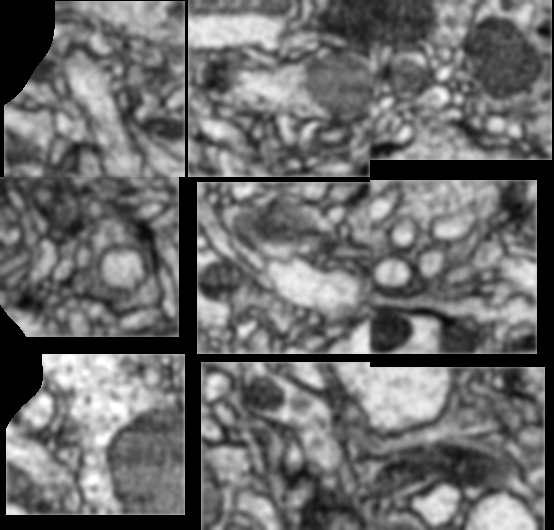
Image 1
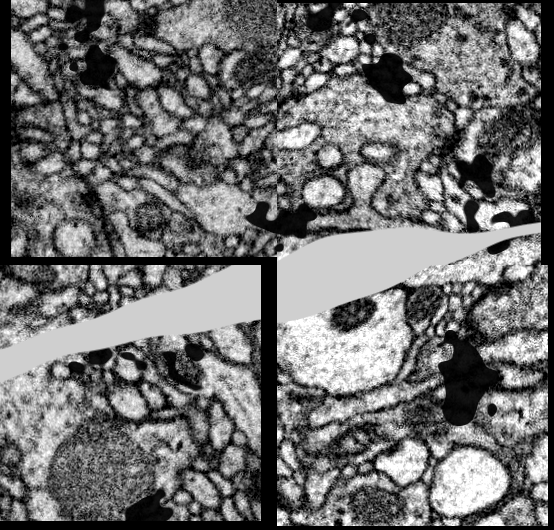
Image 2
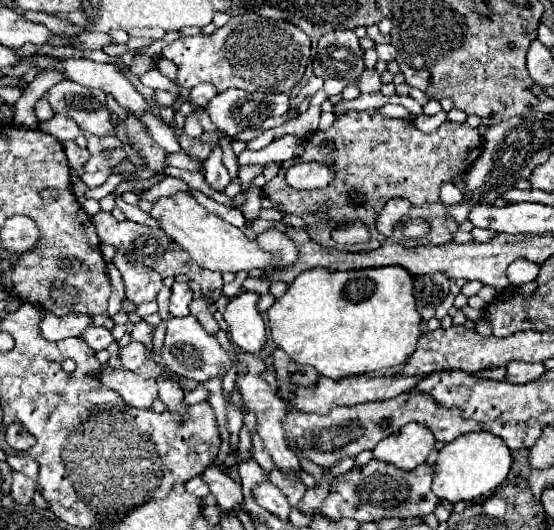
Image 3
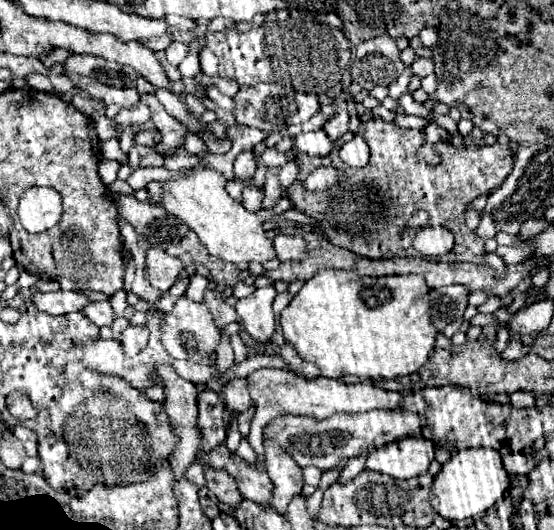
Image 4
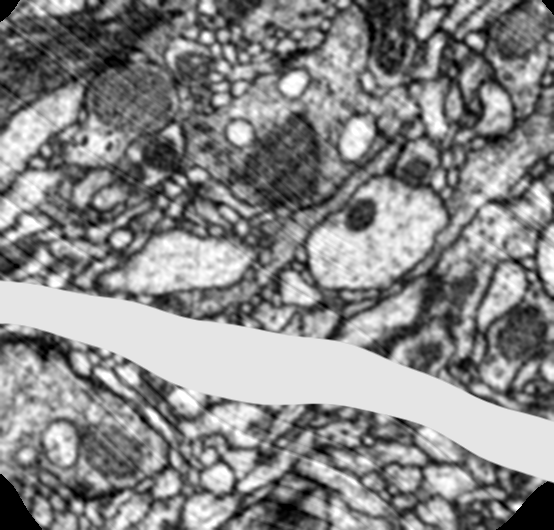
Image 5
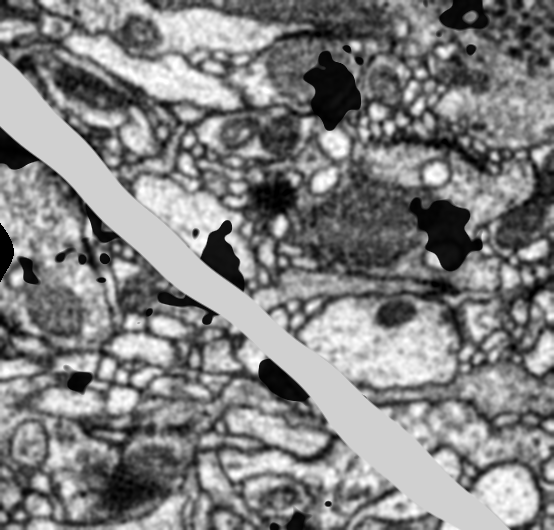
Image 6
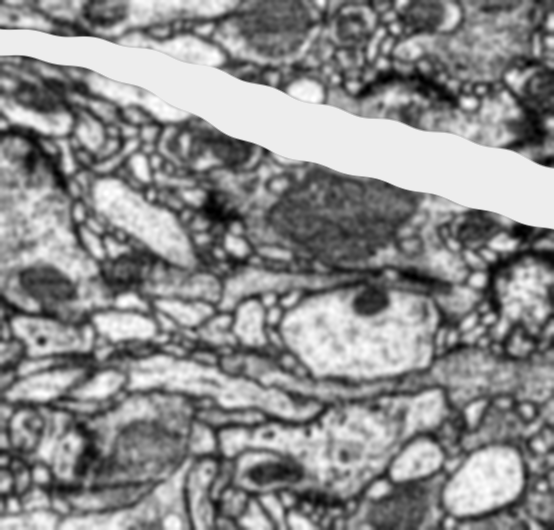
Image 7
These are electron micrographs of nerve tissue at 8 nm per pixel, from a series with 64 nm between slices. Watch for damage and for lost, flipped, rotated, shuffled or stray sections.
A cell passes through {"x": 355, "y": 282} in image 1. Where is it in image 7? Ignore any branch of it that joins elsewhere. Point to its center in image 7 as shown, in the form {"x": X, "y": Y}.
{"x": 158, "y": 226}

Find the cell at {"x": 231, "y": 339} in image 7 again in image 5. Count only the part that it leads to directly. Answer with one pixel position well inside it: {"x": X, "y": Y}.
{"x": 273, "y": 317}

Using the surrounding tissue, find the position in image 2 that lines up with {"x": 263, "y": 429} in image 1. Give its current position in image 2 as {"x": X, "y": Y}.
{"x": 188, "y": 404}

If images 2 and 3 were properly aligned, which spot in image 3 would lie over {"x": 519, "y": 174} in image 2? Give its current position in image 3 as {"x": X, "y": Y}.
{"x": 535, "y": 179}

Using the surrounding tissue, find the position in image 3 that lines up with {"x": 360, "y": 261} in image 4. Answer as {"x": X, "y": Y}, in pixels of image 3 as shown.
{"x": 344, "y": 256}

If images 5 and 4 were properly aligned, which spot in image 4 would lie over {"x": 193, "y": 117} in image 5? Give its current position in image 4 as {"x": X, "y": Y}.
{"x": 332, "y": 109}

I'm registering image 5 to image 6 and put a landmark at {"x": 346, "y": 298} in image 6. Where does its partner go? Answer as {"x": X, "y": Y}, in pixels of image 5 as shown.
{"x": 318, "y": 231}

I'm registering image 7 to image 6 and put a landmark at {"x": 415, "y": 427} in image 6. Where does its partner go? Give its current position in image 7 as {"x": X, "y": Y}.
{"x": 388, "y": 423}

